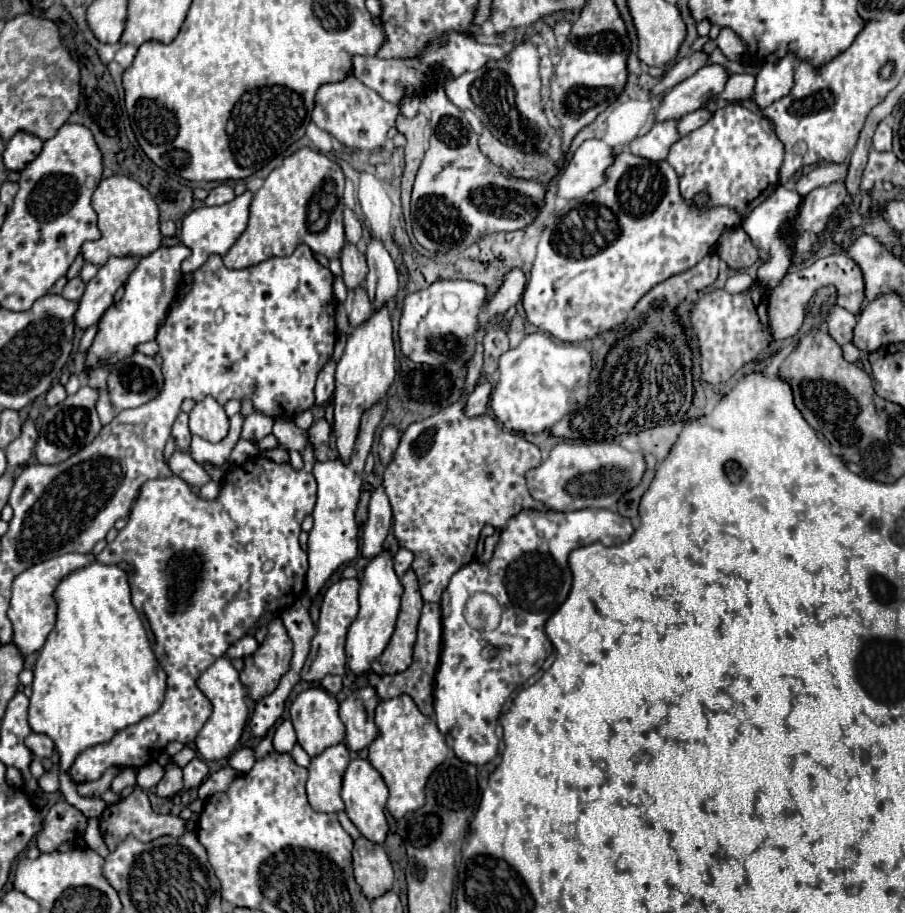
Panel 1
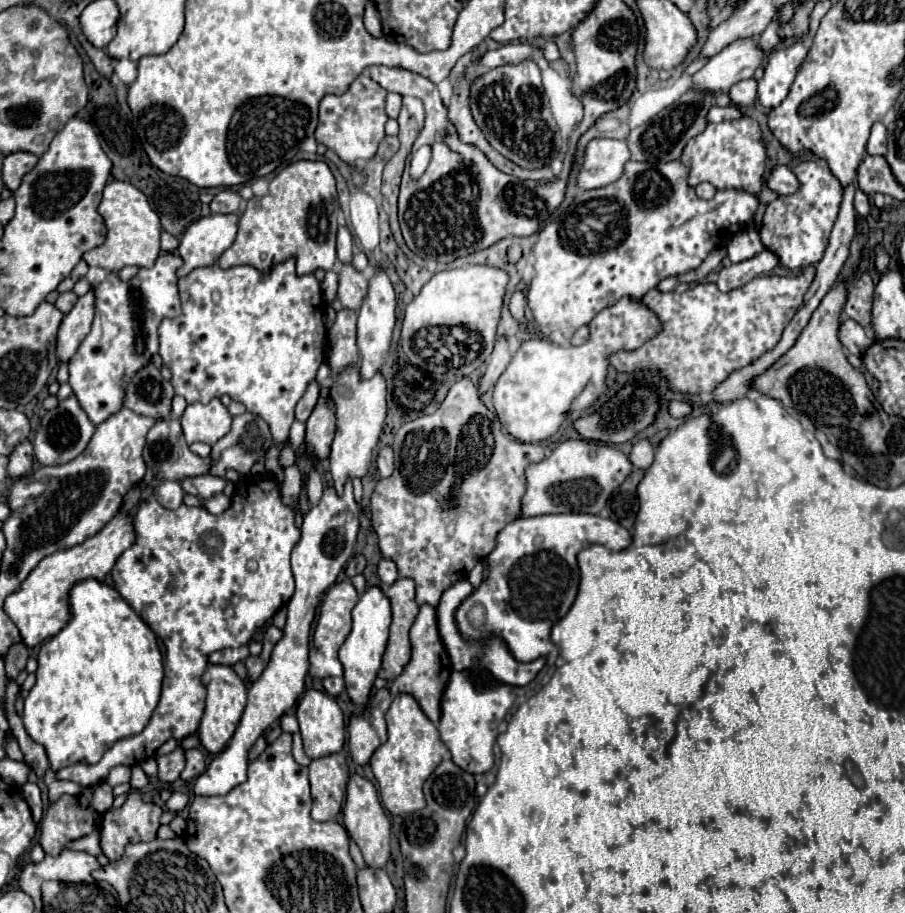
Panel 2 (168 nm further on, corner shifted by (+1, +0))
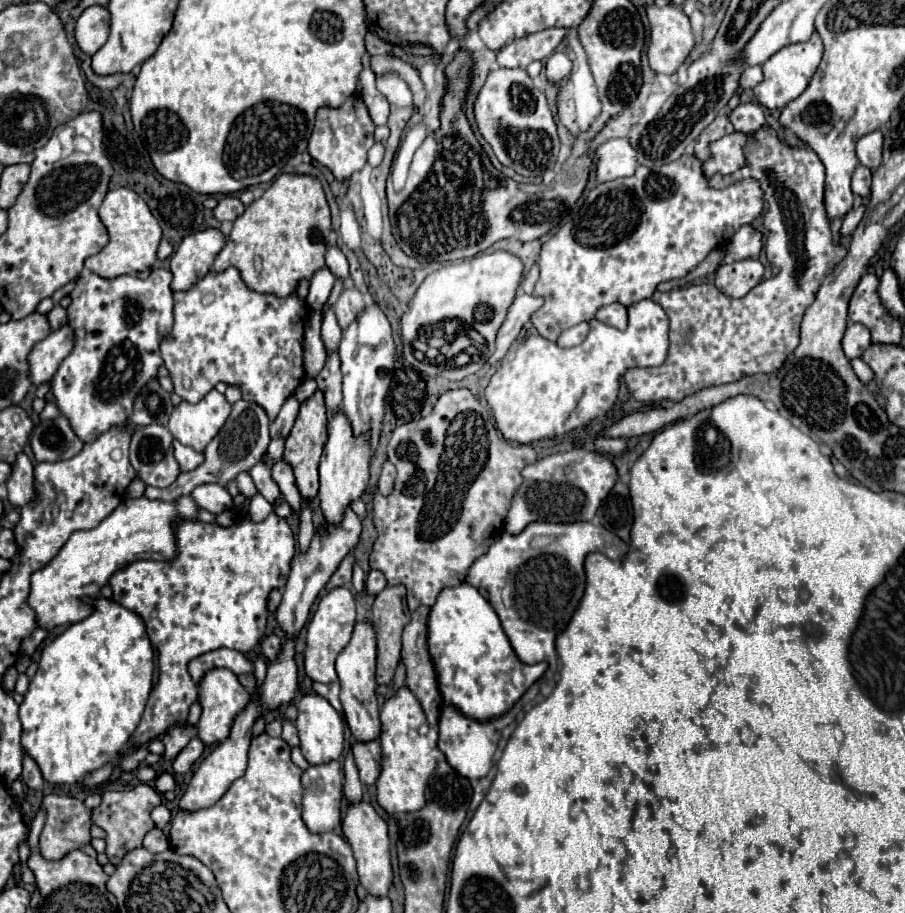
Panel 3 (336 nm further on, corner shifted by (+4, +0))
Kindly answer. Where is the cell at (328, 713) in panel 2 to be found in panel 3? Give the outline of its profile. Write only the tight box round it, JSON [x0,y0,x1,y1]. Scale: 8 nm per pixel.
[295,694,345,764]

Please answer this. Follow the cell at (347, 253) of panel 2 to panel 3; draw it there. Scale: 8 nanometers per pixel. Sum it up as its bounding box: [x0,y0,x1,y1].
[325,246,349,280]

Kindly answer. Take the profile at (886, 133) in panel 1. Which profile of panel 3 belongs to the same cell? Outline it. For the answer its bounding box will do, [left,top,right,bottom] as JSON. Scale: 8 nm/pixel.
[857,130,883,170]

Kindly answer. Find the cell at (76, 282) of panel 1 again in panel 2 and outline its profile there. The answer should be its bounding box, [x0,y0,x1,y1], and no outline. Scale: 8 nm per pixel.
[56,290,78,312]

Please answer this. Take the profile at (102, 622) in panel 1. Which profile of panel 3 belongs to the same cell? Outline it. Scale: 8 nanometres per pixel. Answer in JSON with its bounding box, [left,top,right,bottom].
[19,598,153,784]

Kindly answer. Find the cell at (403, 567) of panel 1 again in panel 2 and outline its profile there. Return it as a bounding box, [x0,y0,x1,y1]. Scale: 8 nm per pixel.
[378,558,398,586]

